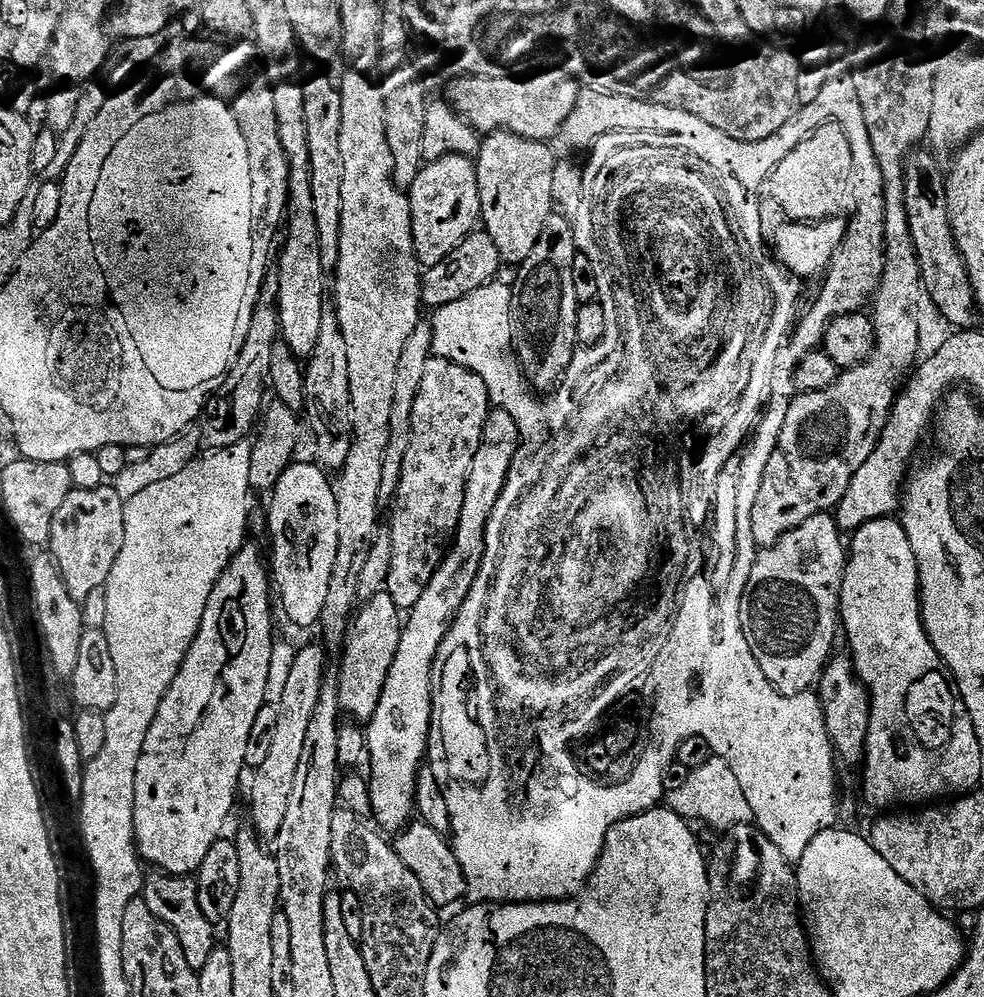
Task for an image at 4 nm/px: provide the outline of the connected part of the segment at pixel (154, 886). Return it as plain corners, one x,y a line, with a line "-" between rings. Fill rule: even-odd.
152,870
144,877
143,902
167,928
172,928
180,939
186,962
197,972
210,962
212,951
218,947
213,921
204,913
200,905
200,889
192,876
170,876
166,872

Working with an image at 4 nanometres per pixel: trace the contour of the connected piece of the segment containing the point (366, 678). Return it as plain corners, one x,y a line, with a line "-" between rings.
380,590
380,593
365,606
364,613
361,614
360,621
358,620
359,616
343,649
344,670
340,674
338,687
341,709
347,715
349,712
352,715
349,717
357,721
368,722
371,721
375,708
379,706
380,694
384,691
384,683
388,680
396,651
400,648
402,609
392,601
387,591

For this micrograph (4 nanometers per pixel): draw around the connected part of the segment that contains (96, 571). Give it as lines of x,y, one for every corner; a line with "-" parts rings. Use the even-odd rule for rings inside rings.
109,486
74,490
62,502
52,523
50,555
60,568
68,592
78,602
85,602
107,585
114,562
126,538
125,497

